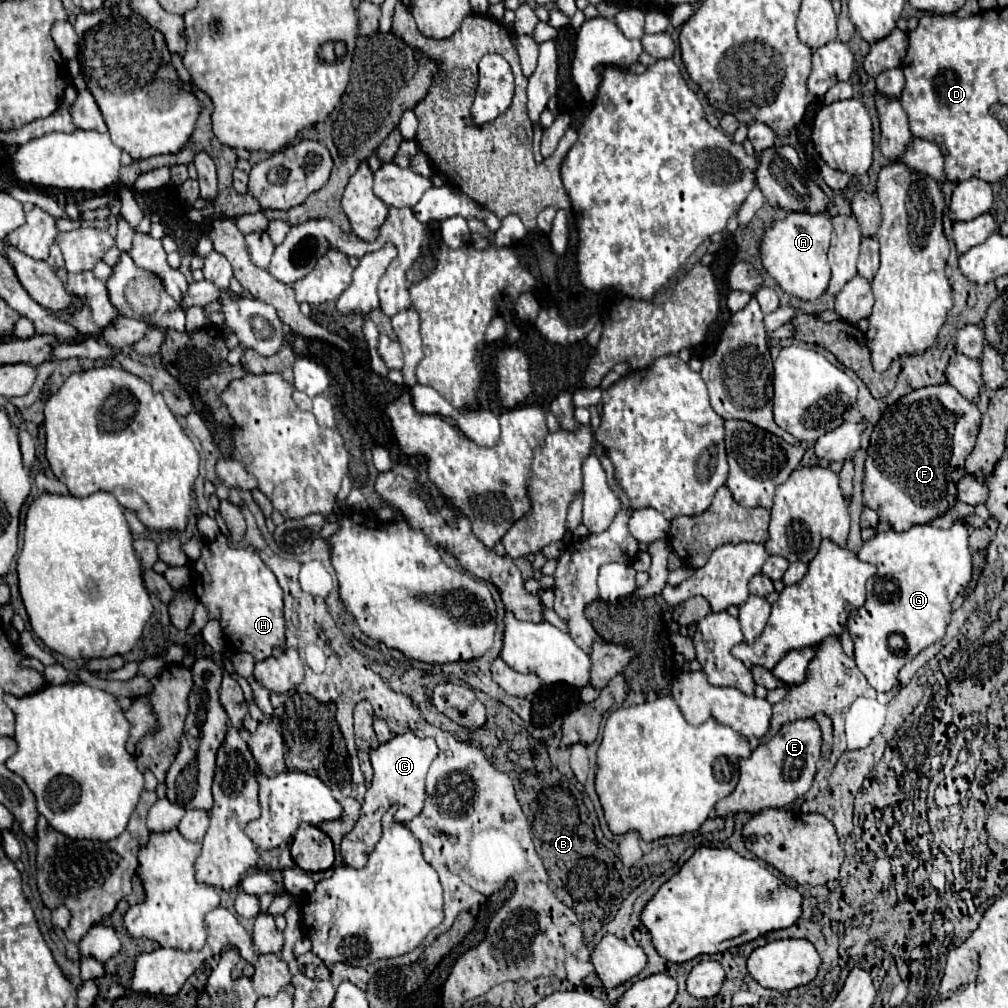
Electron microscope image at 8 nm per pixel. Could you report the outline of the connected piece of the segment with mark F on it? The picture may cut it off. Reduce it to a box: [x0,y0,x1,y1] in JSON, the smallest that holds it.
[864,382,982,530]

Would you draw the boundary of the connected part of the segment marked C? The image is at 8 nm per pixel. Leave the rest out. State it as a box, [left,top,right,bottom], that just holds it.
[340,732,438,868]

